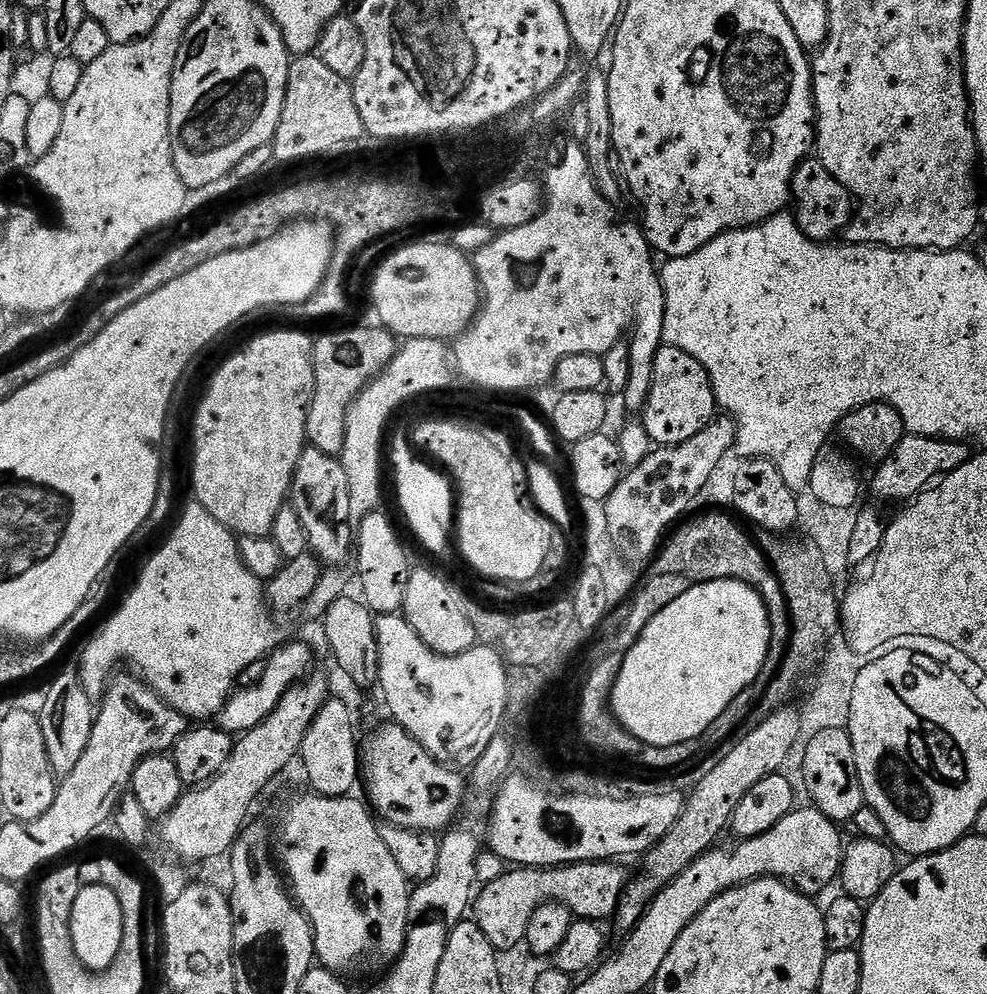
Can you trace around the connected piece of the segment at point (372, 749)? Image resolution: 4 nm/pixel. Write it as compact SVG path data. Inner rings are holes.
M387 723L373 734L372 740L366 741L365 744L363 741L362 744L362 784L368 787L367 803L371 811L383 823L393 824L402 830L436 834L447 829L461 811L466 795L465 777L459 771L437 762L402 725Z

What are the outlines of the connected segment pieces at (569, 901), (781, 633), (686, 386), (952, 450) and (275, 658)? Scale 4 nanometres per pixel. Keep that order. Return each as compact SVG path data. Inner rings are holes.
M593 862L565 864L563 868L513 867L506 870L502 878L483 885L475 893L476 925L482 934L486 934L486 938L490 938L490 946L494 946L497 953L502 953L526 940L530 918L534 918L543 904L562 904L581 921L611 921L626 887L624 872L618 865L616 862Z
M709 511L709 516L700 516L689 524L681 523L675 529L678 539L688 540L688 554L680 566L670 566L668 572L672 575L682 575L689 581L696 576L692 584L705 584L711 580L737 580L750 586L760 595L768 611L768 625L772 631L768 643L769 656L764 663L764 668L770 673L766 674L766 683L771 685L781 667L781 657L784 656L791 638L792 628L786 598L783 596L779 578L773 572L773 565L761 545L755 539L752 541L730 517L723 516L720 512L723 511Z
M662 346L654 358L650 398L644 404L642 423L653 445L676 445L693 438L718 415L712 380L686 350Z
M905 435L904 439L898 442L896 449L886 459L879 461L877 468L880 469L872 480L872 492L884 500L911 501L937 478L954 471L959 464L969 459L970 452L964 448L967 447L960 442L934 440L930 436Z
M292 640L282 644L263 663L264 670L255 684L250 685L249 688L239 687L230 696L216 715L217 727L223 729L228 735L238 736L260 725L273 712L285 693L311 673L311 666L312 652L304 643Z

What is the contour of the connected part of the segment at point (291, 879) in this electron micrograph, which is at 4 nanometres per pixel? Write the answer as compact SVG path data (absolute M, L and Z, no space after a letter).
M307 795L298 797L285 810L280 829L274 832L274 856L296 903L312 924L316 960L344 978L387 973L403 952L410 881L398 870L394 854L382 842L373 813L363 803L348 796Z

